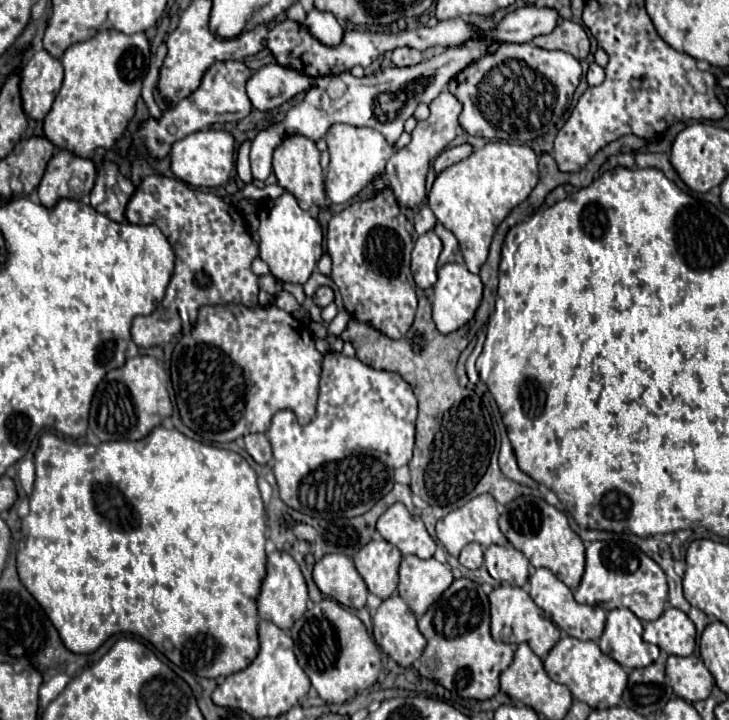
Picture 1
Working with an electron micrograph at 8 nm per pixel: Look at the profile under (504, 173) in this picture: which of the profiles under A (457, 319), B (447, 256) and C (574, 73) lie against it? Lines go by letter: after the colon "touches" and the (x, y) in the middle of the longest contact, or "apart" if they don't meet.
A: touches (470, 270)
B: touches (455, 238)
C: touches (506, 142)

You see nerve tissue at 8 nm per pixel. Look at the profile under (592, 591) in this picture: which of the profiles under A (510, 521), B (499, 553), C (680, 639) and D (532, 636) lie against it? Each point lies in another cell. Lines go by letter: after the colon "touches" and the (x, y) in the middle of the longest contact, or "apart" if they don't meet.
A: touches (584, 567)
B: apart
C: touches (657, 617)
D: apart

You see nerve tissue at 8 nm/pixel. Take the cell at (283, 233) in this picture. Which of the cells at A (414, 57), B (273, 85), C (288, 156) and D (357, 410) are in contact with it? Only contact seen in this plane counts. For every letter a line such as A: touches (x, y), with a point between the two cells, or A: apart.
A: apart
B: apart
C: touches (297, 201)
D: apart

